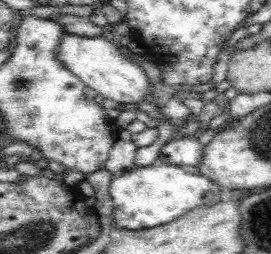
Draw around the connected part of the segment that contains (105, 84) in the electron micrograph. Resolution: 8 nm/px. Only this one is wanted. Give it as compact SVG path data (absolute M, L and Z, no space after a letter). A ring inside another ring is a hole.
M62 33L56 49L58 62L64 68L70 69L74 76L85 83L86 88L94 90L106 100L114 99L115 104L138 103L150 91L150 83L144 71L130 63L130 60L120 55L119 49L103 35L82 37L71 33Z

